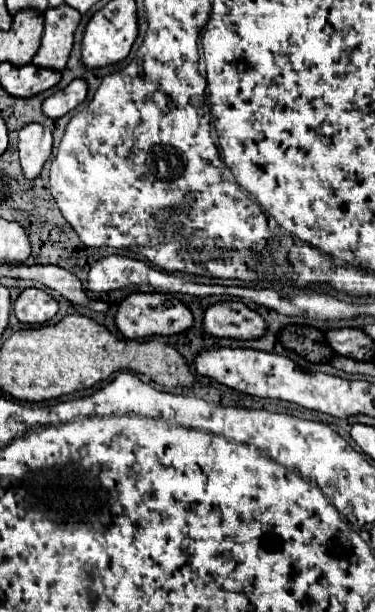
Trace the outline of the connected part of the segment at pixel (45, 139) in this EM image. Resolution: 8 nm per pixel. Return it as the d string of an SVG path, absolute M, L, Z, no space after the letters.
M27 124L19 132L17 148L19 148L19 156L21 156L23 176L27 180L35 180L41 174L43 164L51 156L51 146L53 146L53 136L47 126Z

